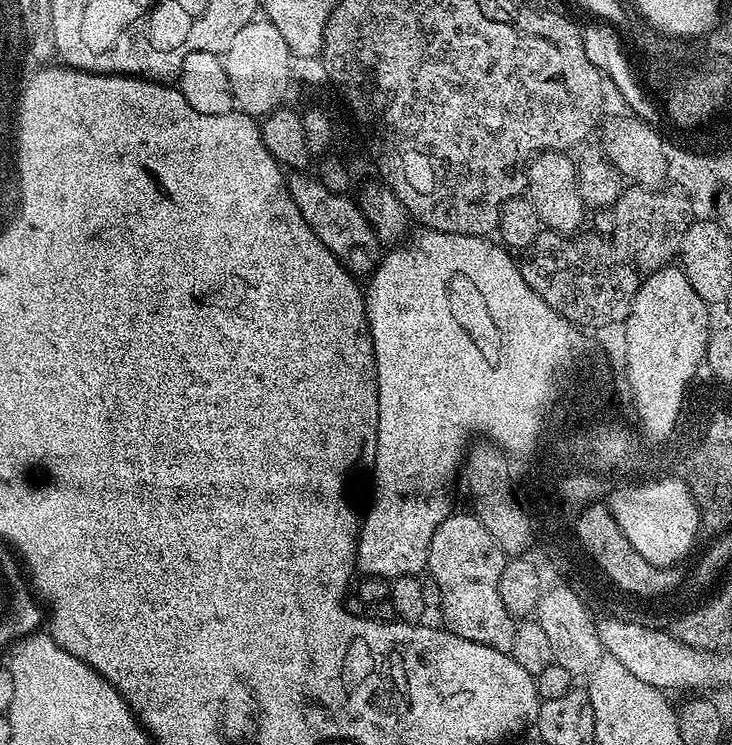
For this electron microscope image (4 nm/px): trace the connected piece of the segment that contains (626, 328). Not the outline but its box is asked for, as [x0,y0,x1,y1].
[622,266,710,430]

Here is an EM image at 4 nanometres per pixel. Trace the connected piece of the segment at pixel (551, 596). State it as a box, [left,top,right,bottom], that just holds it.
[534,582,602,678]

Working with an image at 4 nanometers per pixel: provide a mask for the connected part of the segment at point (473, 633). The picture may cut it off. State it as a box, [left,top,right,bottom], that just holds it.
[428,514,517,654]

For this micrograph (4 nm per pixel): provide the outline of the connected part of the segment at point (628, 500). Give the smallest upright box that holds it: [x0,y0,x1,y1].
[611,480,695,563]

